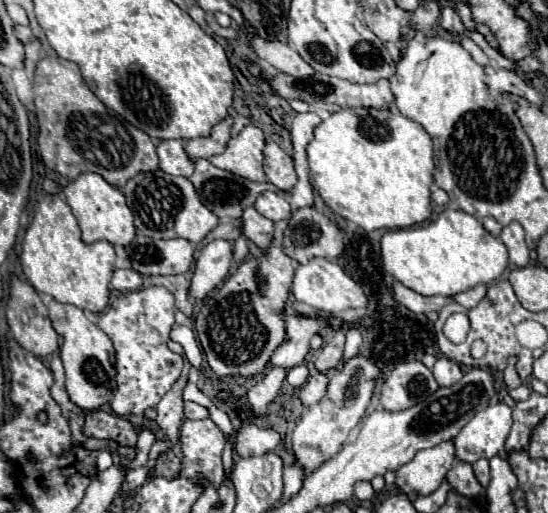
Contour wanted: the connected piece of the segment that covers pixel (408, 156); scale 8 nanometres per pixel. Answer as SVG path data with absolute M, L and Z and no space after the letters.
M369 108L365 110L367 114L357 114L355 110L339 110L339 112L333 112L329 118L325 118L313 132L313 140L307 144L307 162L309 162L309 170L311 170L311 176L315 180L315 188L317 192L321 194L323 202L333 210L337 212L339 216L355 222L357 226L361 226L363 230L379 230L379 228L407 228L407 226L413 226L415 222L423 222L431 216L431 182L433 182L433 170L435 170L435 162L433 162L433 142L431 142L431 136L413 120L401 116L399 112L391 112L391 110L377 110L377 108Z

